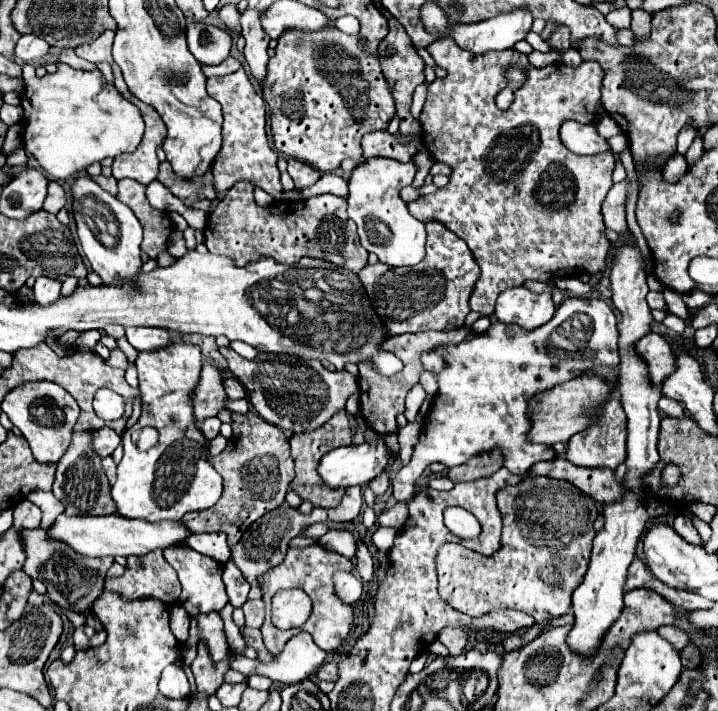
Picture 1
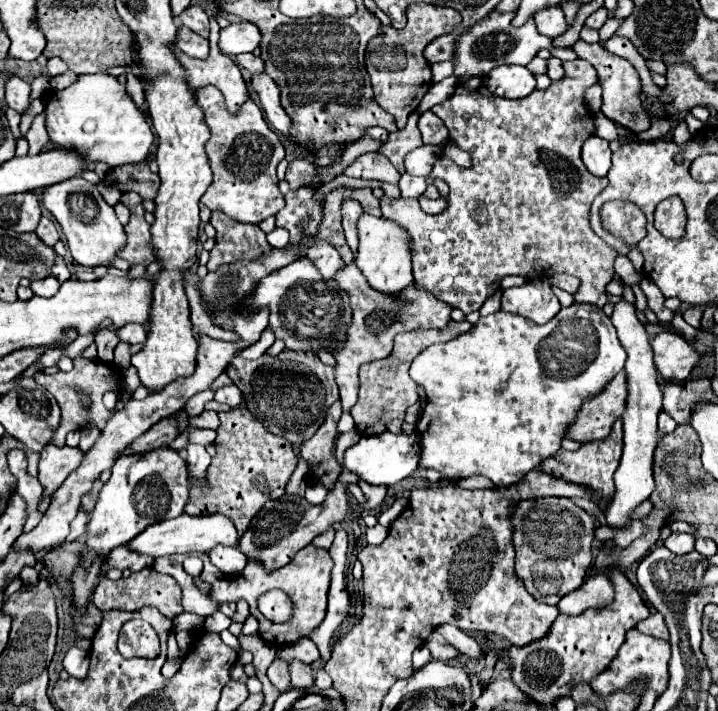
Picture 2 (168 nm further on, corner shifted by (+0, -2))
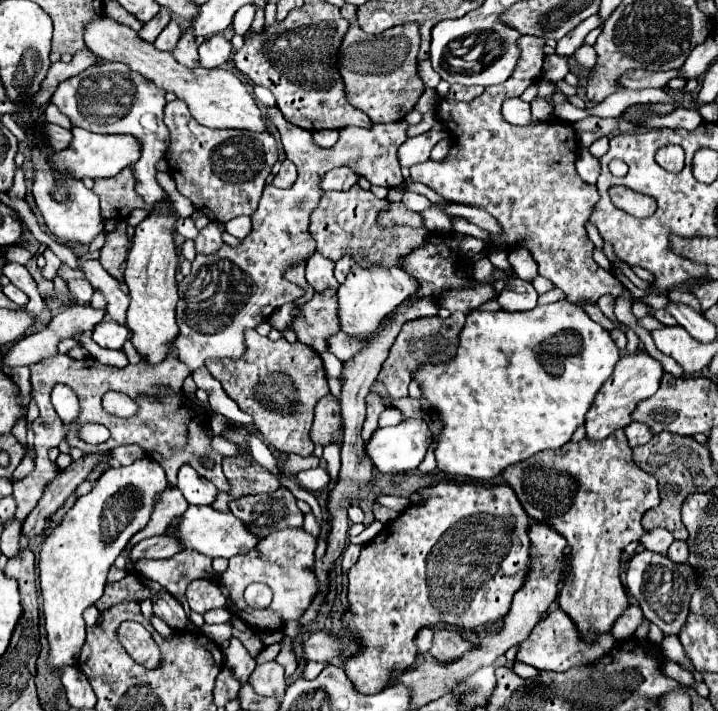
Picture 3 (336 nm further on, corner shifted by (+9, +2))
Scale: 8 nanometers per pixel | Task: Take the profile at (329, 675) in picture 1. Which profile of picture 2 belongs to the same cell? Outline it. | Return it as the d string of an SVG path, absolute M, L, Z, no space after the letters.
M292 661L292 665L288 669L290 669L290 677L292 677L292 681L290 681L292 687L310 689L314 685L314 669L312 669L312 665Z

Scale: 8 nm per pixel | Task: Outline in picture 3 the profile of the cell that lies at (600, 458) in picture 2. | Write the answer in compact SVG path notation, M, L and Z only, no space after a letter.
M617 429L611 433L611 437L605 437L603 441L593 439L581 439L577 443L569 441L561 449L547 449L539 451L533 457L519 461L515 465L509 465L501 473L503 481L515 491L519 497L525 513L537 521L545 523L555 533L567 539L567 547L571 549L571 555L567 559L565 571L563 571L563 585L559 593L559 607L567 611L569 617L579 625L579 633L587 639L595 639L603 633L611 631L613 621L627 609L627 593L621 585L619 573L621 573L621 553L623 547L631 542L638 542L639 537L645 533L641 527L641 517L647 509L659 505L659 491L657 481L649 473L643 473L631 459L631 449L627 445L627 439L623 435L623 429Z

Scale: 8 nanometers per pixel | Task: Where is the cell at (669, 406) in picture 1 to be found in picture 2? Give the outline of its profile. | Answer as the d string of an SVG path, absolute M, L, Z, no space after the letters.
M660 411L660 417L658 417L658 429L660 429L660 435L672 433L672 431L676 429L676 421L674 421L666 411Z

